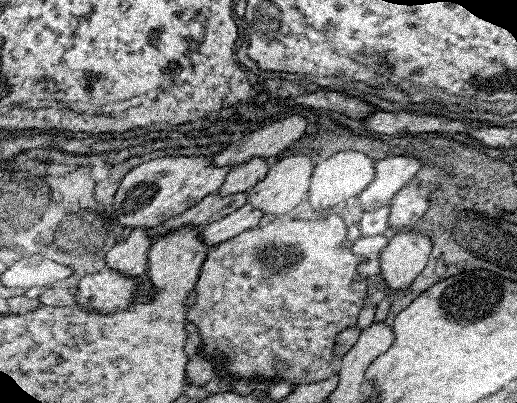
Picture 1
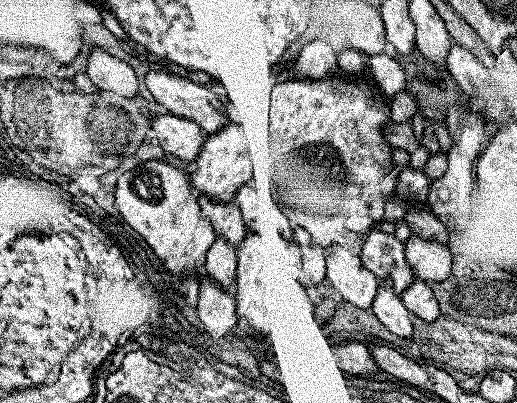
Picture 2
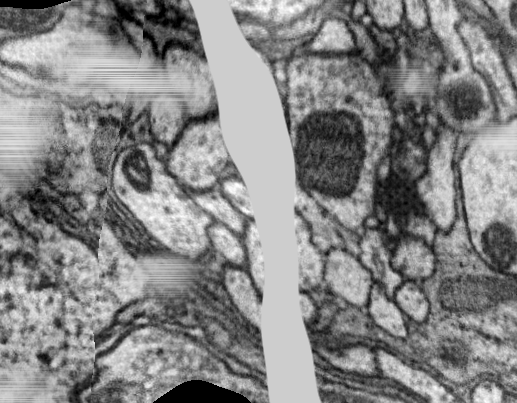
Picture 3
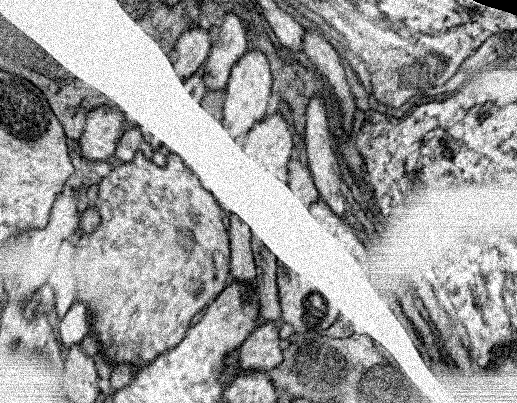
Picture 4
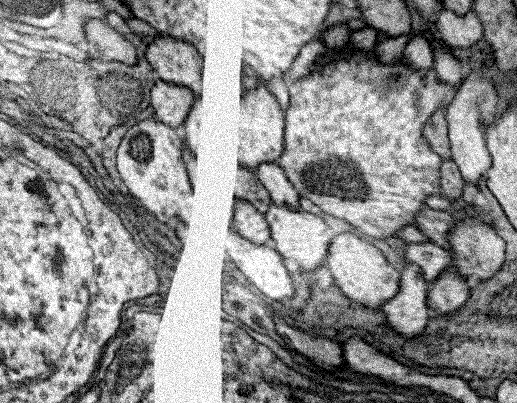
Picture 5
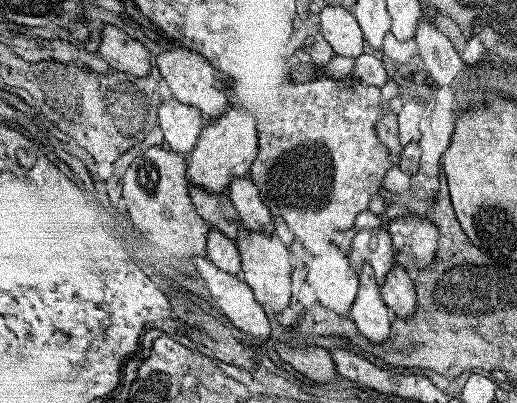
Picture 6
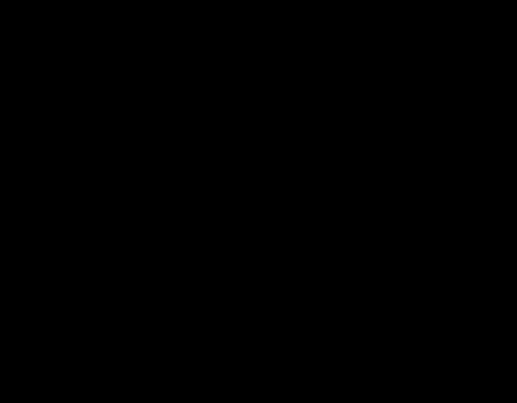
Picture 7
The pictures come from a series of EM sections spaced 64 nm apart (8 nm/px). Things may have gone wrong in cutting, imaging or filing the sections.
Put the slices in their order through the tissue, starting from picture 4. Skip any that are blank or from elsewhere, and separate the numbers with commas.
4, 1, 5, 6, 2, 3

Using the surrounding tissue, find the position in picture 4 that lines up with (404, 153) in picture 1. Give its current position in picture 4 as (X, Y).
(244, 12)

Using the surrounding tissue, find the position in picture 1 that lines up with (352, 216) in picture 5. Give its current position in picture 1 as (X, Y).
(311, 221)

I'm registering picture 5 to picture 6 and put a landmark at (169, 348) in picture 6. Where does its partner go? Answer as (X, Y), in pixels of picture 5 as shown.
(144, 326)

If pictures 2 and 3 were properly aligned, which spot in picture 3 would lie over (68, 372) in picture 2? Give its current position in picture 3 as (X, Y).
(49, 392)

